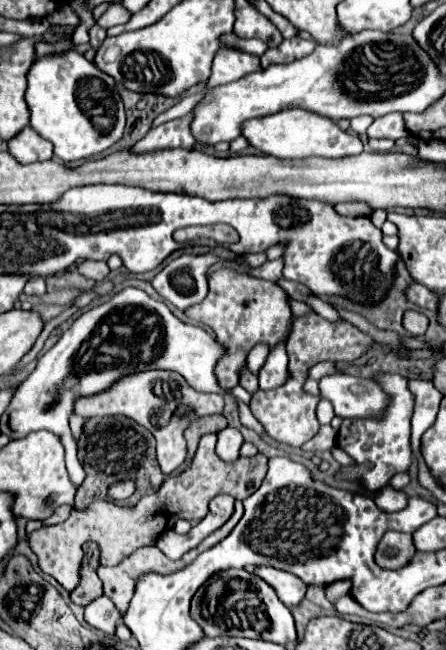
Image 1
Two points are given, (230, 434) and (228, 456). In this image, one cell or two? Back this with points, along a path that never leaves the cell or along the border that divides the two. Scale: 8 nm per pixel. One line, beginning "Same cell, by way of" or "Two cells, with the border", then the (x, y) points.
Same cell, by way of (232, 445)

